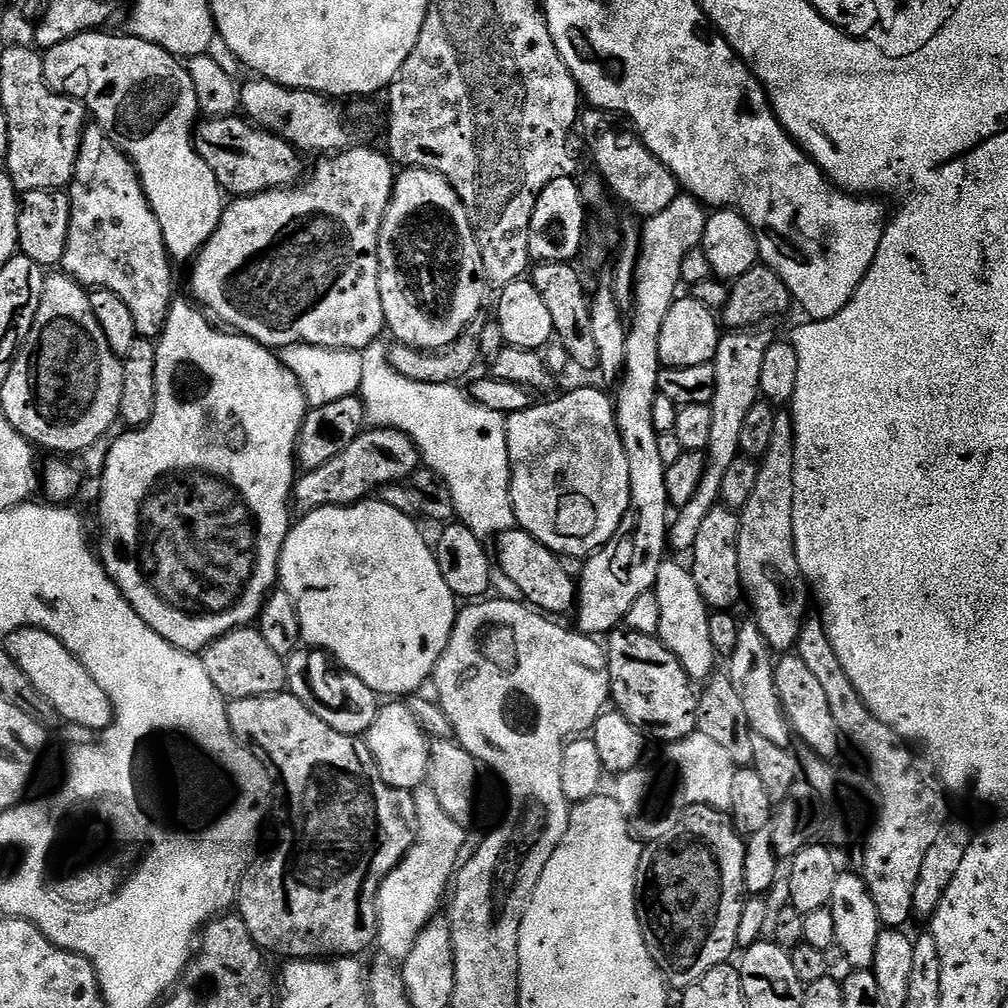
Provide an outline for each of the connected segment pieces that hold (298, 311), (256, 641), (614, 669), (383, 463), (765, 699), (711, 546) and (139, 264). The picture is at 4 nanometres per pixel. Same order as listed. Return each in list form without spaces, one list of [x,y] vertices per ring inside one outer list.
[[[349,147],[345,151],[321,159],[324,161],[313,170],[312,177],[310,177],[310,172],[307,179],[293,187],[275,188],[269,192],[259,192],[253,196],[241,196],[233,199],[225,207],[222,218],[218,222],[218,230],[214,230],[214,234],[205,242],[204,247],[200,250],[200,255],[195,257],[194,263],[191,265],[191,267],[193,266],[193,294],[191,293],[191,295],[221,325],[227,326],[237,334],[249,336],[252,340],[258,341],[259,344],[265,344],[266,347],[273,350],[289,348],[292,344],[313,344],[323,348],[363,350],[370,346],[370,342],[379,340],[385,335],[386,325],[384,323],[384,311],[382,310],[382,294],[380,293],[378,242],[380,241],[382,222],[392,197],[392,187],[396,184],[398,172],[391,159],[381,149],[380,153],[376,148],[356,147]]]
[[[259,627],[235,628],[225,636],[218,637],[203,649],[202,659],[206,666],[206,674],[210,674],[210,682],[214,682],[221,696],[229,701],[273,696],[276,692],[285,691],[285,657],[270,650],[270,645],[266,643],[266,638],[262,638]]]
[[[613,630],[606,636],[606,657],[608,659],[608,683],[610,685],[610,700],[615,711],[627,718],[645,737],[661,742],[680,741],[696,731],[697,693],[692,693],[686,670],[670,654],[668,647],[660,639],[646,634],[638,634],[627,630]]]
[[[372,426],[355,436],[346,446],[346,450],[330,458],[330,462],[307,469],[292,489],[291,503],[300,514],[329,506],[358,504],[371,493],[368,492],[371,488],[381,490],[388,485],[407,481],[421,464],[420,450],[405,432],[396,428]]]
[[[744,622],[739,625],[738,642],[730,657],[732,680],[734,683],[740,684],[740,700],[744,706],[745,716],[752,723],[751,731],[780,748],[791,749],[794,744],[794,733],[776,694],[774,653],[768,647],[766,638],[758,630],[756,623],[747,623]]]
[[[717,506],[706,514],[701,529],[698,530],[698,538],[690,550],[692,564],[690,571],[694,582],[698,585],[698,594],[709,606],[709,609],[717,612],[732,610],[744,596],[744,587],[740,584],[738,574],[738,534],[740,533],[740,518],[733,509],[725,506]]]
[[[92,122],[85,127],[78,150],[78,162],[67,189],[72,203],[70,210],[70,234],[66,238],[66,254],[62,270],[65,275],[83,284],[89,290],[110,289],[118,294],[136,319],[136,331],[141,337],[156,338],[164,330],[168,320],[168,309],[172,306],[173,261],[162,234],[162,226],[150,206],[140,181],[140,174],[131,158],[110,139],[99,123]]]

